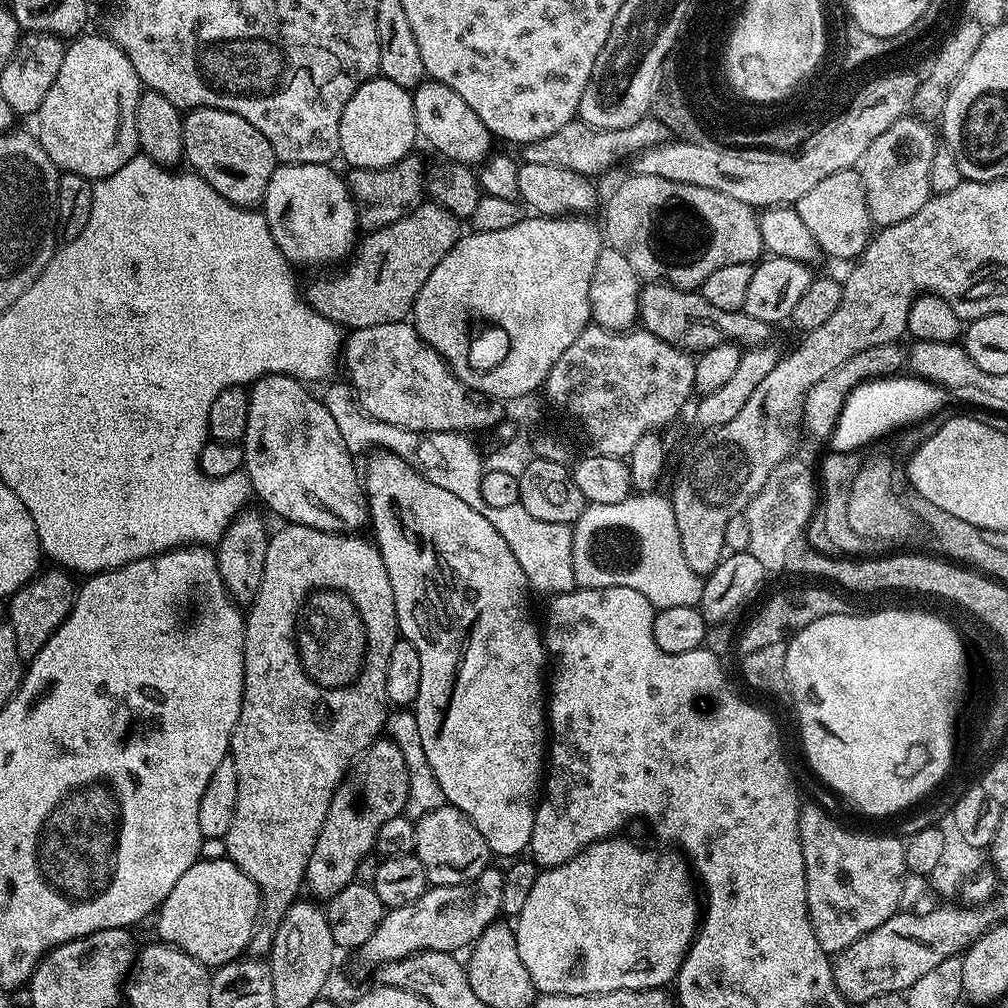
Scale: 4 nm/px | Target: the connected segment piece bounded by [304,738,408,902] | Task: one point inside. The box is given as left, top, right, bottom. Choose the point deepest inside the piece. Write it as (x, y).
(375, 788)

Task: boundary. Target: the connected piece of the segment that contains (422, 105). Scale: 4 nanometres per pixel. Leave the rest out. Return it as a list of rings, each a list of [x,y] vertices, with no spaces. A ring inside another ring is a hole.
[[[425,78],[412,92],[412,105],[417,133],[430,147],[437,148],[445,161],[476,166],[493,151],[492,133],[486,130],[482,118],[478,118],[478,114],[450,90],[450,86]]]

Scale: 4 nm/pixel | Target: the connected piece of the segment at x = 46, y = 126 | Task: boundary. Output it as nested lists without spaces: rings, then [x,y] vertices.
[[[81,34],[65,47],[54,86],[42,102],[38,139],[60,172],[73,172],[90,181],[122,170],[138,152],[134,110],[142,85],[130,58],[107,35]]]

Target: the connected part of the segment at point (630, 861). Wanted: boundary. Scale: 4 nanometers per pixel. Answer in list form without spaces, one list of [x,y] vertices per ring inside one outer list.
[[[620,839],[596,840],[574,858],[543,869],[527,895],[526,906],[514,917],[518,958],[522,958],[522,966],[530,973],[530,982],[534,982],[537,993],[646,990],[664,988],[675,981],[702,919],[693,869],[679,851],[668,850],[672,852],[659,856]]]

